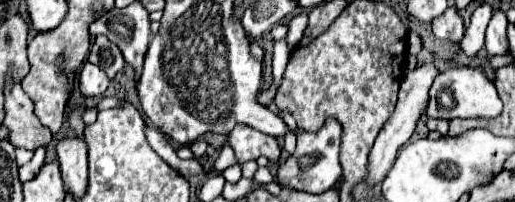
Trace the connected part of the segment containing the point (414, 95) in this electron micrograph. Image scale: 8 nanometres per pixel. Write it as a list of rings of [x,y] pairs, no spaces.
[[[425,64],[425,66],[419,66],[415,68],[413,72],[407,72],[405,78],[403,78],[403,84],[399,88],[399,102],[395,106],[395,112],[391,114],[389,122],[383,126],[383,130],[379,132],[377,140],[375,140],[375,146],[369,154],[369,174],[367,174],[367,182],[373,186],[377,184],[379,180],[383,180],[383,176],[387,174],[387,170],[393,166],[395,162],[395,156],[397,156],[397,150],[411,138],[413,130],[415,130],[415,124],[421,116],[421,112],[425,110],[427,106],[427,94],[429,94],[429,88],[431,88],[431,82],[433,78],[439,74],[437,66],[435,64]]]

